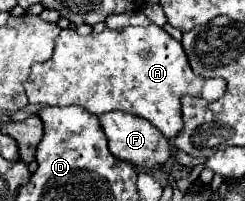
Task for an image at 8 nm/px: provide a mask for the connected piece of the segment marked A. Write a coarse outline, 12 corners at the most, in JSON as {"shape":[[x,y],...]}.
{"shape":[[162,27],[62,29],[24,89],[38,105],[116,109],[170,139],[180,97],[216,101]]}

